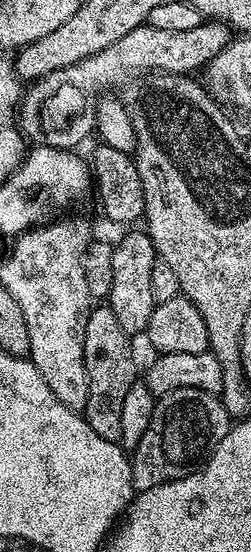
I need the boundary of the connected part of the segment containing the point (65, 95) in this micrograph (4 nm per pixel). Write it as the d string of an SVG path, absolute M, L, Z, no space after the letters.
M146 22L139 24L134 30L130 30L130 34L126 34L122 38L118 38L118 42L114 42L114 46L106 46L106 50L102 50L98 54L90 54L86 58L82 58L82 62L74 62L70 66L65 68L59 68L54 70L50 74L41 76L39 80L35 81L31 85L32 88L23 93L22 99L18 105L18 120L20 116L20 121L18 121L18 127L21 132L24 133L25 137L32 138L32 136L40 136L39 143L46 148L63 148L65 150L76 150L79 149L79 144L87 138L88 135L93 135L96 126L96 114L95 107L98 103L98 97L101 95L100 88L116 88L119 89L121 86L127 85L128 80L131 78L135 72L148 72L147 74L160 74L166 72L175 72L177 74L190 74L194 72L194 68L203 69L210 61L221 52L224 47L229 44L230 41L230 29L227 24L222 24L219 22L202 22L198 26L194 26L194 30L157 30L154 26L150 26Z

